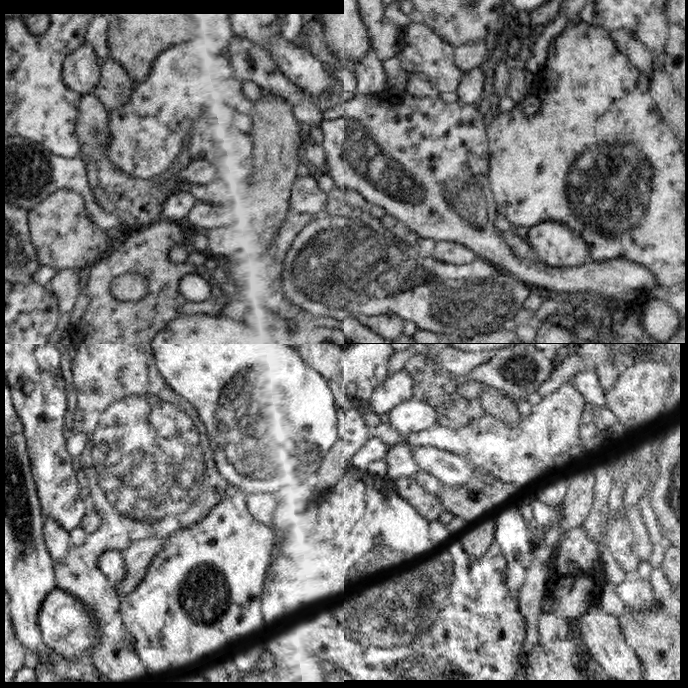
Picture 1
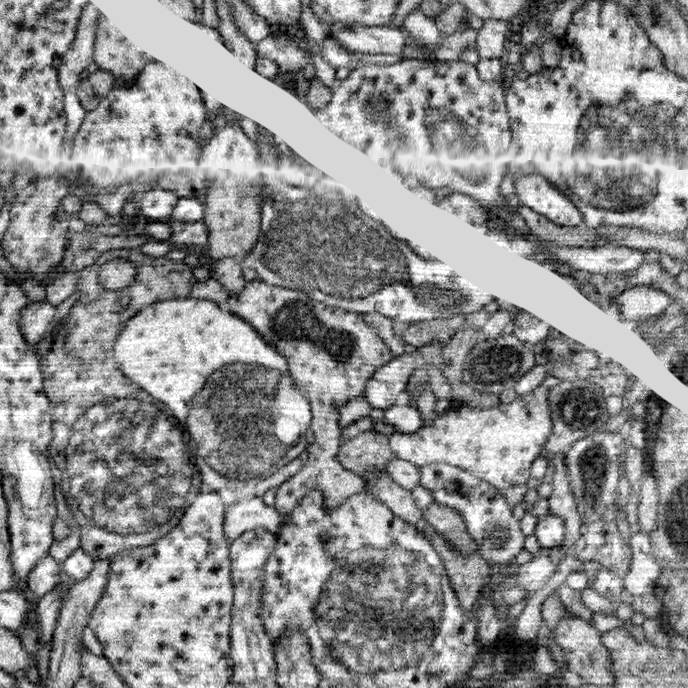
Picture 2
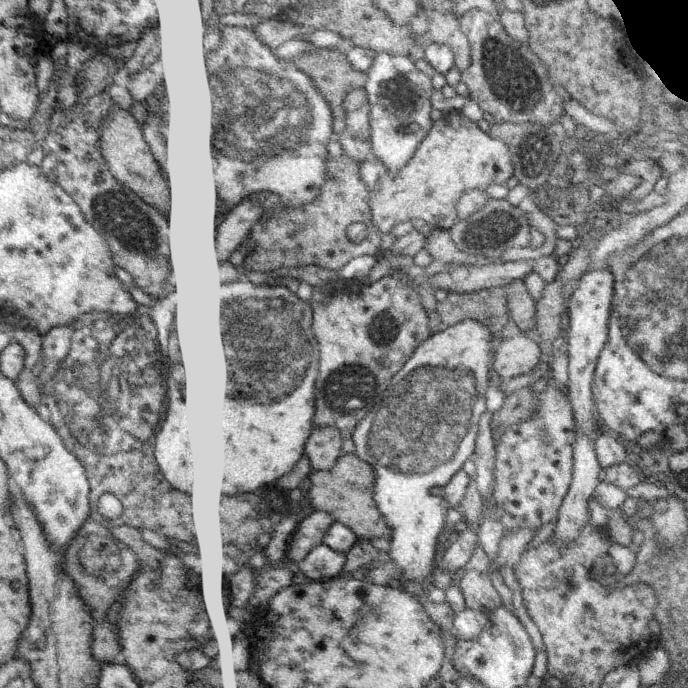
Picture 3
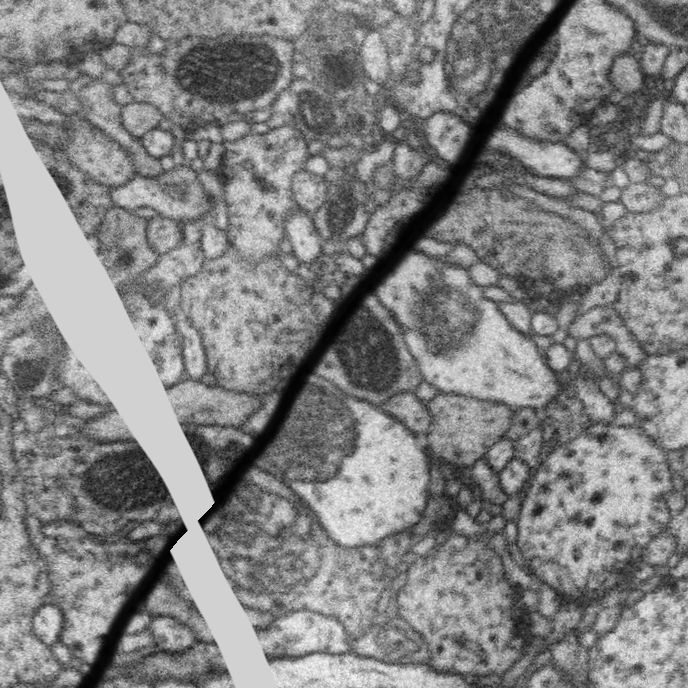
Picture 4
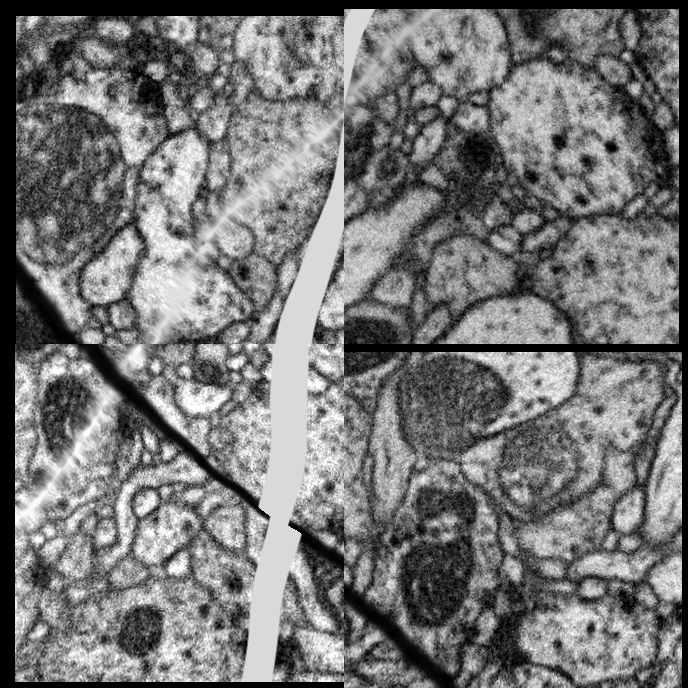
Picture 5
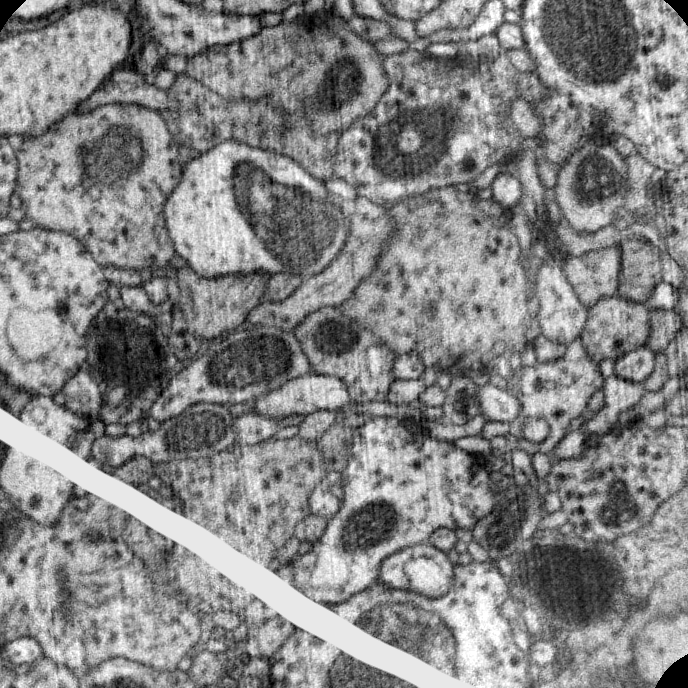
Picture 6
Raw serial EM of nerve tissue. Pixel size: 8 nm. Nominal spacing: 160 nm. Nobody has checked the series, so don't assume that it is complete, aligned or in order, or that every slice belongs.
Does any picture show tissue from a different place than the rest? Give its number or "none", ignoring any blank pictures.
none

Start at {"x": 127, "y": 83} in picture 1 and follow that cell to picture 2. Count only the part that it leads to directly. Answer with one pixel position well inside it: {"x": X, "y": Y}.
{"x": 92, "y": 90}

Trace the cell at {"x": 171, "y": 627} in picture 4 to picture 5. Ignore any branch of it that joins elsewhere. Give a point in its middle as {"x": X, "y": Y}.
{"x": 629, "y": 513}

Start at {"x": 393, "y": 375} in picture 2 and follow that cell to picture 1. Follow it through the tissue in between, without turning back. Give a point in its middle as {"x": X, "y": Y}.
{"x": 395, "y": 389}

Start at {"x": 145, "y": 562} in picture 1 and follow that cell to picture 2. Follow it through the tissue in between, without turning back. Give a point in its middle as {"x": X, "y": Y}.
{"x": 67, "y": 634}

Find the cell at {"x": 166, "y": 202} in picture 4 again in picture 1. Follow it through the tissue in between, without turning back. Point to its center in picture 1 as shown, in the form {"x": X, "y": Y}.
{"x": 450, "y": 469}

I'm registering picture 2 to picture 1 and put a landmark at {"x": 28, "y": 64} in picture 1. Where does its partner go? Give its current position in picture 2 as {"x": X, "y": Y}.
{"x": 18, "y": 75}

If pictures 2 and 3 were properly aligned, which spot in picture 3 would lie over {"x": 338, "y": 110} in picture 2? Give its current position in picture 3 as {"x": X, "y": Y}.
{"x": 483, "y": 526}

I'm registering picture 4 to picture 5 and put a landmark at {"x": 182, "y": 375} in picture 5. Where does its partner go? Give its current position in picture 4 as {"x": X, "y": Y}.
{"x": 318, "y": 200}

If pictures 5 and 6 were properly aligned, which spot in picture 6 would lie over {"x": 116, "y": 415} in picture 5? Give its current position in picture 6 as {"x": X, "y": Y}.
{"x": 596, "y": 454}

